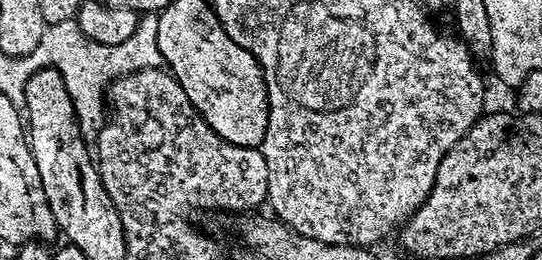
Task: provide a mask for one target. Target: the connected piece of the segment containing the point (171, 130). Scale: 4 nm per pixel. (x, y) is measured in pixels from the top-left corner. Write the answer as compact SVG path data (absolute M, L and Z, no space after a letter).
M145 68L141 71L129 72L128 75L121 76L110 84L107 91L107 107L110 113L102 124L98 136L95 140L95 161L98 165L101 180L104 188L107 189L108 196L111 197L112 204L115 205L116 211L120 215L120 223L123 229L137 229L137 203L177 203L177 211L181 211L181 207L185 207L185 203L189 203L191 213L200 211L226 211L226 212L245 212L247 210L256 210L259 204L266 202L269 193L270 173L267 170L267 161L263 157L260 148L245 147L235 145L226 139L219 137L217 133L209 125L206 119L198 113L194 105L191 103L187 93L183 87L179 85L174 76L162 68Z

